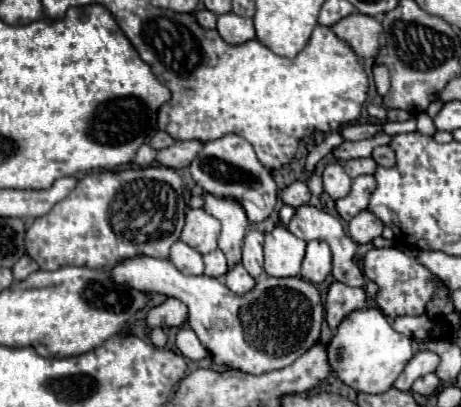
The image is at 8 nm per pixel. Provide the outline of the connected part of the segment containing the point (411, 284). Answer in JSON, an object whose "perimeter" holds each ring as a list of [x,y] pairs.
{"perimeter":[[[370,248],[362,260],[364,276],[374,280],[380,288],[376,304],[380,310],[390,316],[422,316],[426,312],[426,302],[436,292],[436,278],[434,274],[416,262],[416,258],[406,256],[398,248]]]}

